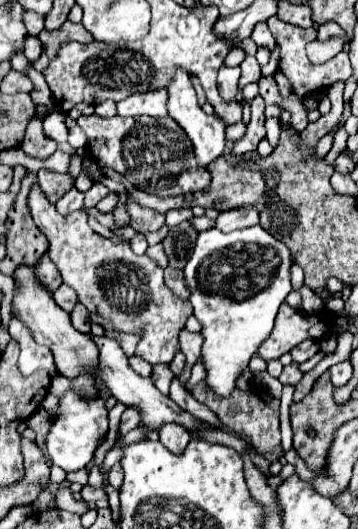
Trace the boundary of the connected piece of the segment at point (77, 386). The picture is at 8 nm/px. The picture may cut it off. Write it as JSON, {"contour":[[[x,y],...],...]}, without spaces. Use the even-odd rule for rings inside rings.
{"contour":[[[80,373],[70,381],[70,389],[60,397],[60,415],[54,417],[50,433],[46,435],[46,445],[54,465],[64,471],[80,471],[92,459],[96,447],[108,433],[108,409],[104,407],[96,389],[96,379],[90,373]]]}

